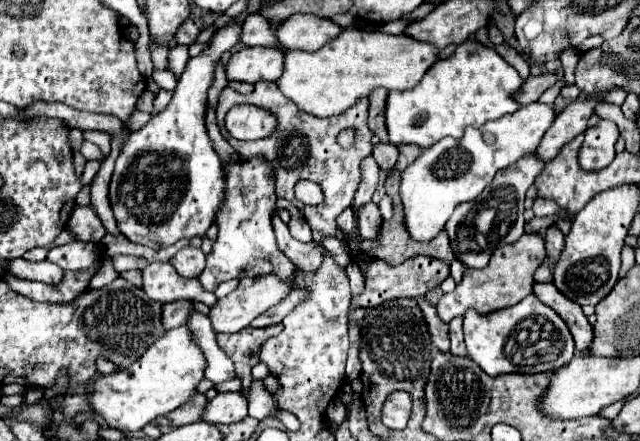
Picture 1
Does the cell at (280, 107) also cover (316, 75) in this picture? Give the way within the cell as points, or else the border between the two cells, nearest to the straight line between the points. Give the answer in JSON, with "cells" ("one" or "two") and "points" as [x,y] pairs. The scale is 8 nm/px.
{"cells":"two","points":[[276,83],[278,90],[288,100],[291,100],[291,103],[296,104],[300,110],[306,112],[306,114],[311,114],[318,118],[331,116]]}

